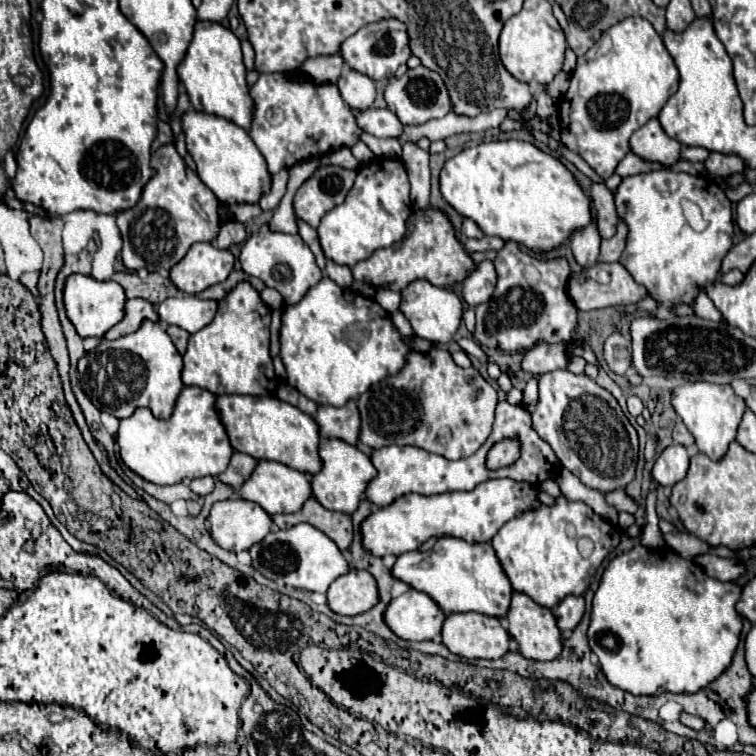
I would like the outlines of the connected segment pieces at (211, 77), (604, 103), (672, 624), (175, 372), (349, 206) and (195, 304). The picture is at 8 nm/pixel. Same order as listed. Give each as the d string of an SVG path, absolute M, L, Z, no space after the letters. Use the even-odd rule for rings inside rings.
M196 22L190 48L178 66L180 82L186 86L194 110L214 114L250 130L254 120L254 100L246 84L246 68L242 62L242 50L238 38L224 26L212 22Z
M626 18L612 26L584 56L578 58L578 66L572 74L572 84L566 92L566 98L572 106L570 124L562 128L560 144L570 152L582 156L590 168L600 178L610 178L618 166L618 162L630 152L630 136L634 130L642 128L650 118L658 116L668 98L678 90L678 68L672 56L666 52L662 36L654 30L654 26L640 18Z
M636 544L628 554L610 560L602 574L592 600L590 648L600 658L608 682L620 690L636 696L654 696L660 688L674 694L694 694L726 672L732 662L742 632L742 616L736 612L740 596L742 588L738 584L706 576L698 564L680 558L672 548L650 550Z
M144 320L140 330L118 340L102 340L94 352L78 362L80 384L94 406L118 418L132 416L136 408L150 408L156 418L170 418L182 384L182 356L160 324Z
M374 160L358 170L356 182L346 200L330 210L318 226L318 242L326 258L336 264L354 266L372 256L378 248L402 240L406 232L406 218L412 214L410 182L406 168L400 160Z
M196 296L168 298L162 304L158 304L162 324L176 324L190 334L210 324L210 320L214 320L216 316L216 310L218 310L216 300L202 300Z

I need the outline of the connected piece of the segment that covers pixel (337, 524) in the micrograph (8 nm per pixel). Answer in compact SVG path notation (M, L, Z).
M310 498L302 506L300 512L296 512L296 514L276 514L276 516L272 516L272 520L282 530L292 528L300 522L312 524L314 528L318 528L326 536L330 536L342 552L348 552L348 548L352 544L352 538L354 538L352 518L344 512L332 512L332 510L322 508L322 504L318 504L318 500L314 500L314 498Z

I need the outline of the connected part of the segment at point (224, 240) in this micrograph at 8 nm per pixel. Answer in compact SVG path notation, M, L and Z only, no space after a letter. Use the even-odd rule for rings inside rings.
M226 220L226 222L222 222L220 234L218 234L218 238L216 238L214 244L216 244L218 248L228 250L228 248L234 246L234 244L244 244L246 238L248 238L248 234L246 234L246 228L244 228L242 222Z

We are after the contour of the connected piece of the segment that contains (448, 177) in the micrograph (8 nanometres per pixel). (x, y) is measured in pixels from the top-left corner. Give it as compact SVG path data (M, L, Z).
M502 140L462 150L444 164L440 172L440 190L442 196L462 216L474 220L486 236L498 236L506 242L514 240L536 254L560 248L574 232L592 222L592 200L586 196L574 174L558 158L542 152L530 142Z

